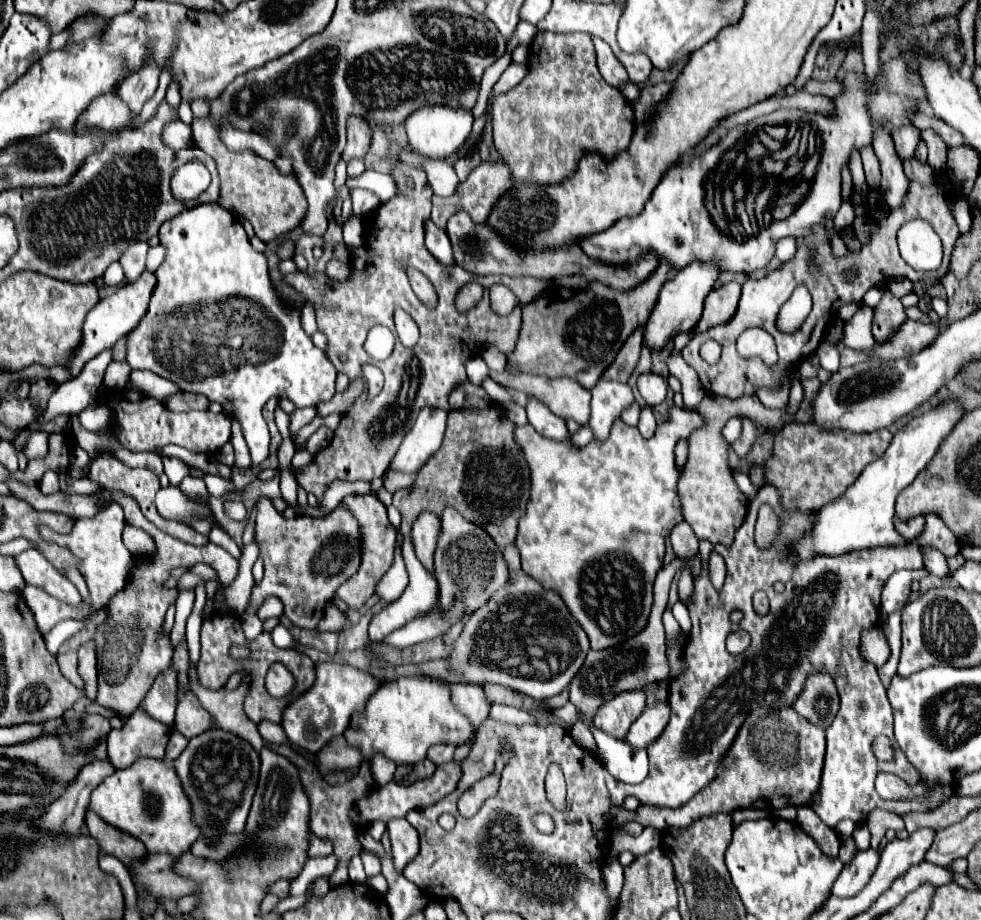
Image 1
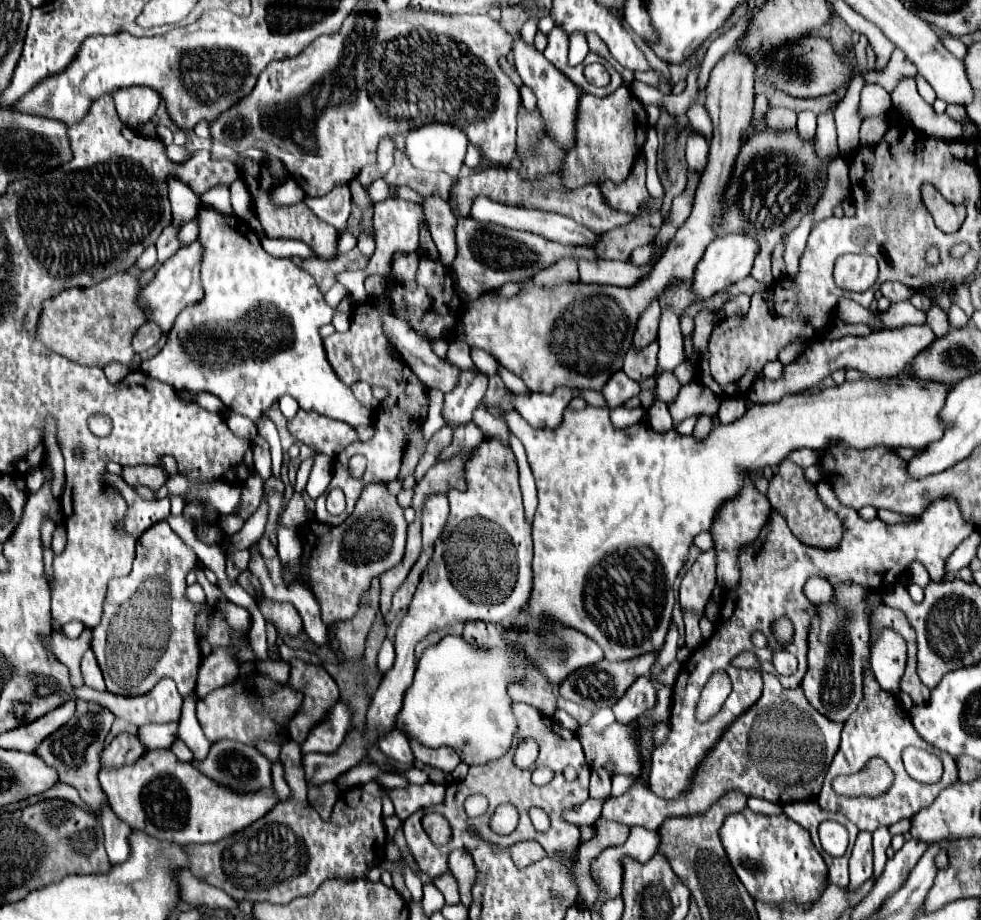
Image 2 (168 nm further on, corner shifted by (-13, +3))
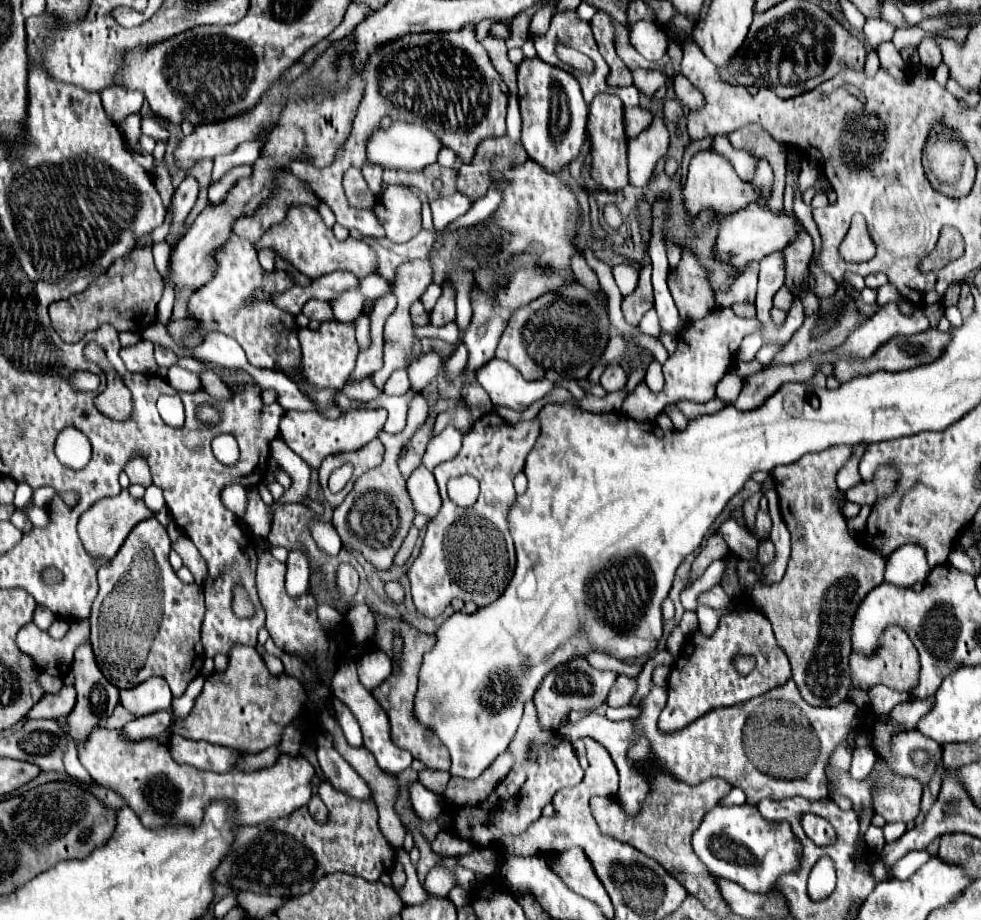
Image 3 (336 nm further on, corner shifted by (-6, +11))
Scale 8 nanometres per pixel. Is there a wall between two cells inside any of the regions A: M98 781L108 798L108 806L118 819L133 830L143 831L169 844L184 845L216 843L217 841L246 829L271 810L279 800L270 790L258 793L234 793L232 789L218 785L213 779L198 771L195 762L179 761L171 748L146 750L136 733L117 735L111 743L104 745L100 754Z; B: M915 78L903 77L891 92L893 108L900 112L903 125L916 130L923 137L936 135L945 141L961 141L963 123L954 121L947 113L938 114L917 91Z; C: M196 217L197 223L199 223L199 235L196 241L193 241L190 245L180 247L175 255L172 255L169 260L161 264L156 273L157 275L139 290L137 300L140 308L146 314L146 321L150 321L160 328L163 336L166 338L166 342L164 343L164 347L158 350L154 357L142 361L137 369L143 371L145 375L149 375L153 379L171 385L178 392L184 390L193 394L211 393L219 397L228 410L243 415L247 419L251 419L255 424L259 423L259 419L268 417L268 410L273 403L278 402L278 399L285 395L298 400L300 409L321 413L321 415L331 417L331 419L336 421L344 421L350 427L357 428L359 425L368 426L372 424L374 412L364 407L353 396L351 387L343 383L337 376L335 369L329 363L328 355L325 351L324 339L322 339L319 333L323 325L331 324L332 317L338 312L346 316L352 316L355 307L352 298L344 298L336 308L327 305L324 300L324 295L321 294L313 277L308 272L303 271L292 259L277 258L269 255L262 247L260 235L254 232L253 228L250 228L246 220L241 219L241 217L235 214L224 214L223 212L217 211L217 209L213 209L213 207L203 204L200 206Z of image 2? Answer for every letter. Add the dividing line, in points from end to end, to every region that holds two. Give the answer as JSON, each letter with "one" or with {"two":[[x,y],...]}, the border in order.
{"A":{"two":[[146,750],[133,764],[116,768],[106,767],[100,770]]},"B":"one","C":{"two":[[196,240],[201,250],[199,280],[203,294],[176,315],[165,335]]}}

